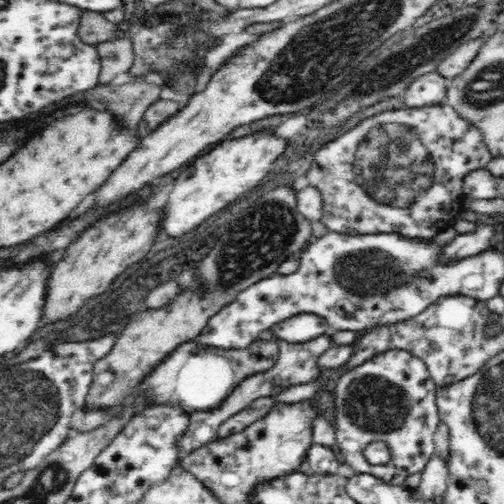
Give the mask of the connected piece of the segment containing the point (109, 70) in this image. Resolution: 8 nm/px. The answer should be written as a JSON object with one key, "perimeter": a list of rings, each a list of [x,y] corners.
{"perimeter":[[[130,38],[108,40],[96,44],[101,62],[99,85],[108,85],[118,74],[128,73],[134,60],[134,50]]]}

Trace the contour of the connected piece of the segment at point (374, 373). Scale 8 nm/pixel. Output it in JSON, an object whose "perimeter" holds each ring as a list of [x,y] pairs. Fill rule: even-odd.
{"perimeter":[[[390,349],[376,354],[362,364],[346,370],[336,384],[336,434],[335,439],[345,463],[357,474],[373,473],[393,484],[404,484],[408,476],[422,472],[435,452],[433,434],[440,424],[437,407],[437,384],[430,377],[424,360],[408,349]],[[370,442],[385,442],[390,447],[392,460],[388,464],[370,464],[364,457],[364,448]]]}

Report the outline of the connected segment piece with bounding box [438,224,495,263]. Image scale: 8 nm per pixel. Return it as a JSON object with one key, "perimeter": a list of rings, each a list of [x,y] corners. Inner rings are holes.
{"perimeter":[[[479,226],[475,232],[468,234],[459,234],[451,243],[442,247],[440,254],[440,263],[448,259],[464,259],[471,258],[476,254],[488,251],[490,239],[494,237],[494,228],[492,226]]]}

